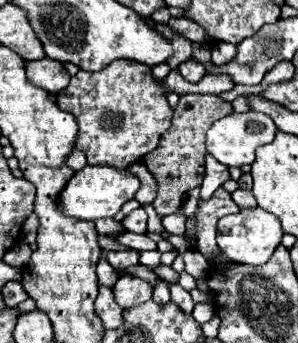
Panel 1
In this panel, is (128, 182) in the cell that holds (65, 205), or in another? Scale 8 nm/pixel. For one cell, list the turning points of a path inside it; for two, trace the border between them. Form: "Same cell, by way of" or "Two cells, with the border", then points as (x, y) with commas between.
Same cell, by way of (71, 198)

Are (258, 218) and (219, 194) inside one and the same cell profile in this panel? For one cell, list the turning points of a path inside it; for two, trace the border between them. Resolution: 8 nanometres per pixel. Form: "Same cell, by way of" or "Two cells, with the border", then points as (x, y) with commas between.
Two cells, with the border (224, 257), (217, 244), (218, 221), (226, 215), (234, 214), (241, 210)

